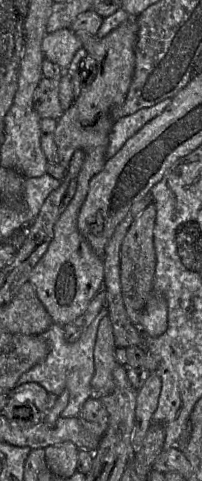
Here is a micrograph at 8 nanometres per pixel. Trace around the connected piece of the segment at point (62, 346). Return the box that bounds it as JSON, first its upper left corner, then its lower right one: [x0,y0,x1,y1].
[17,307,108,417]

